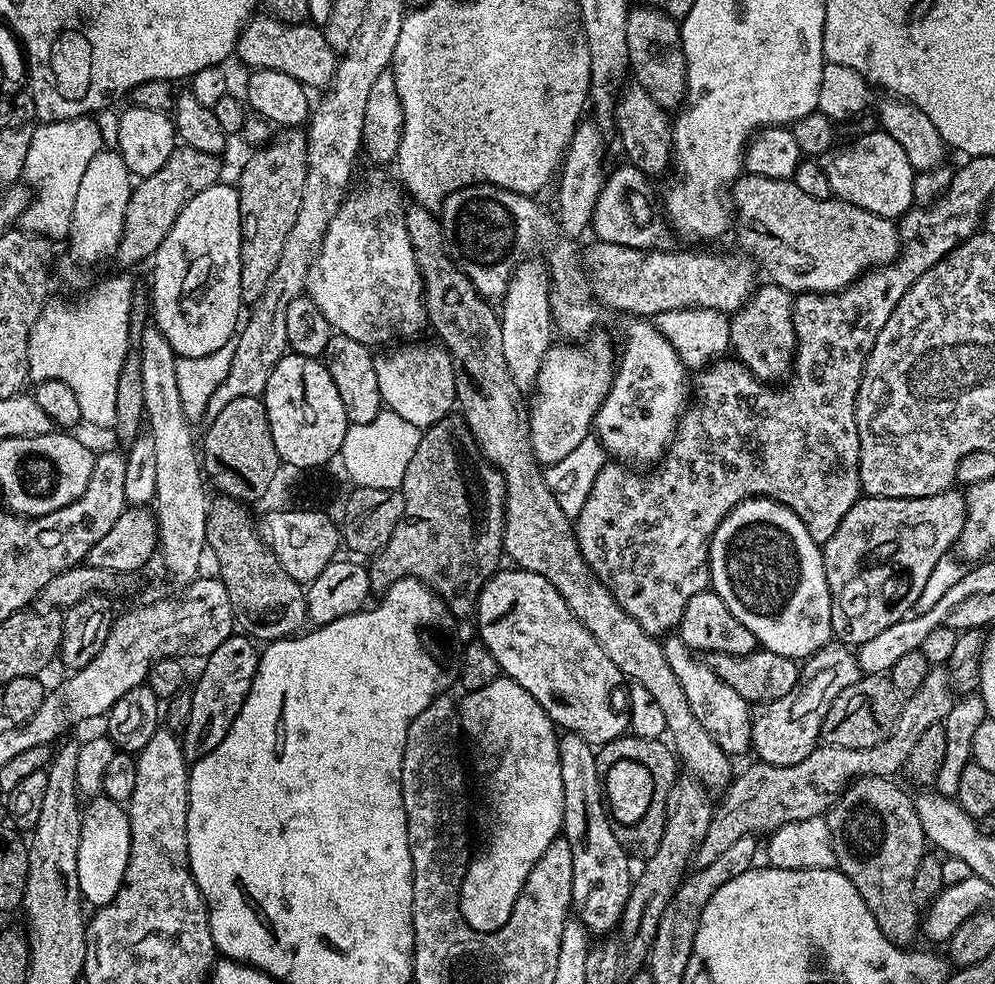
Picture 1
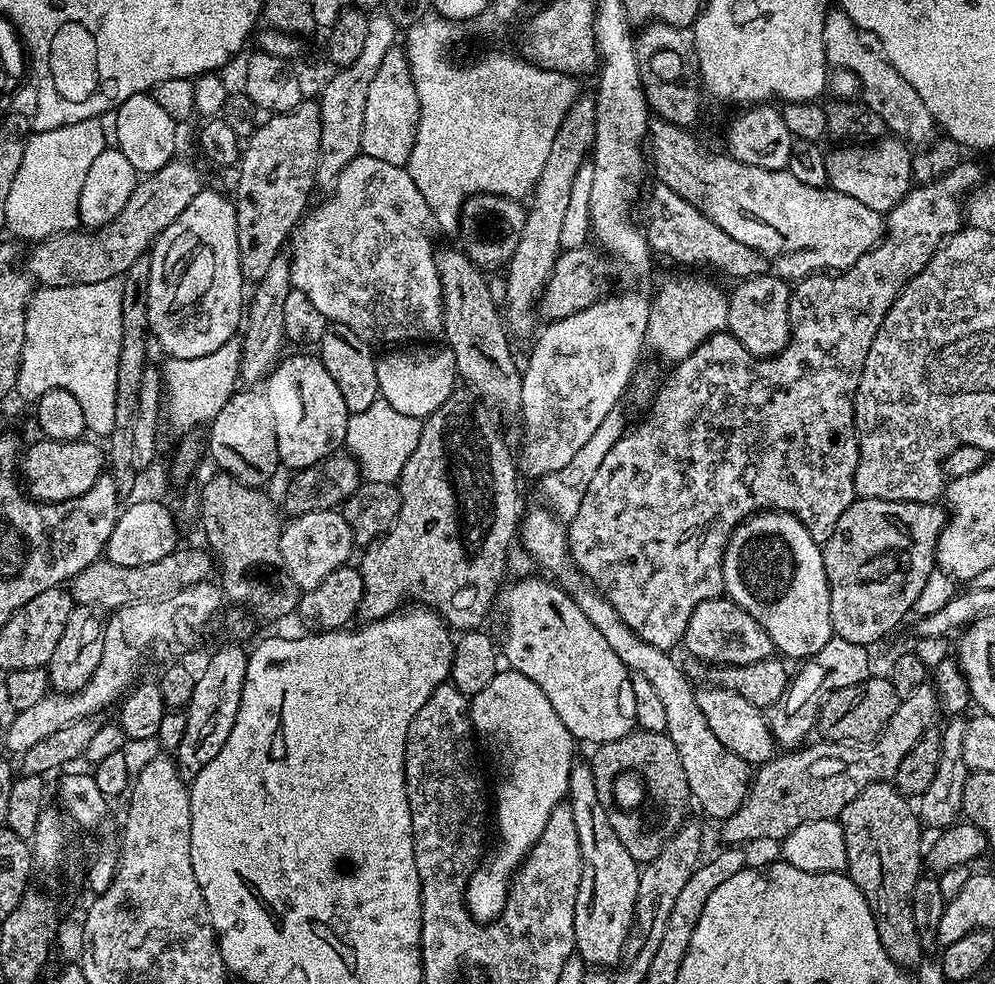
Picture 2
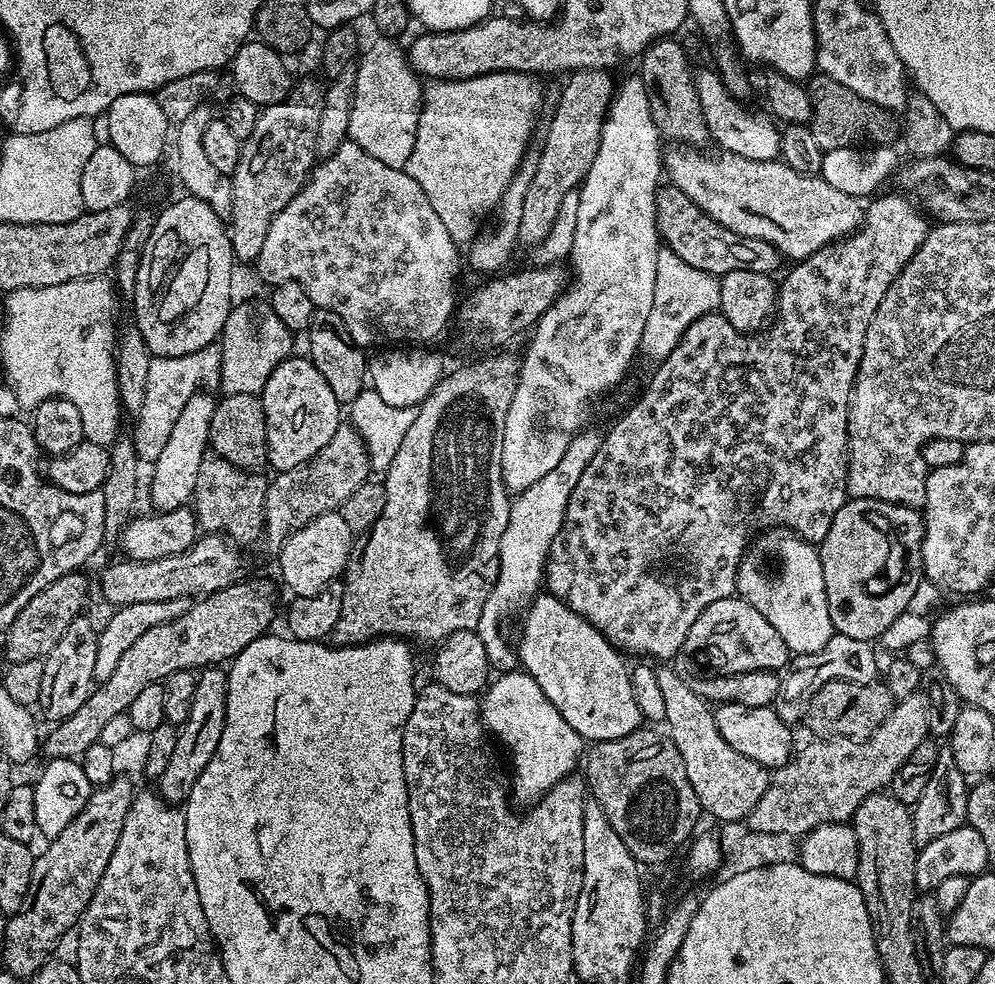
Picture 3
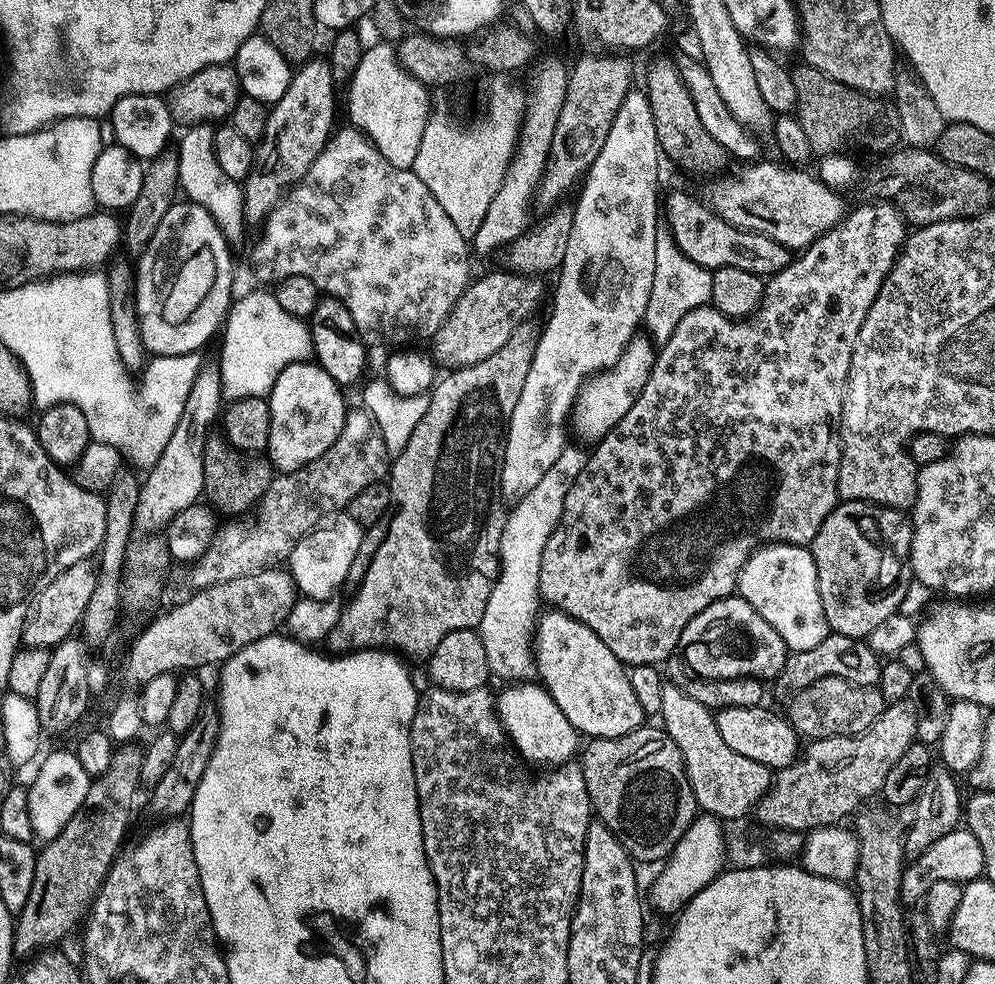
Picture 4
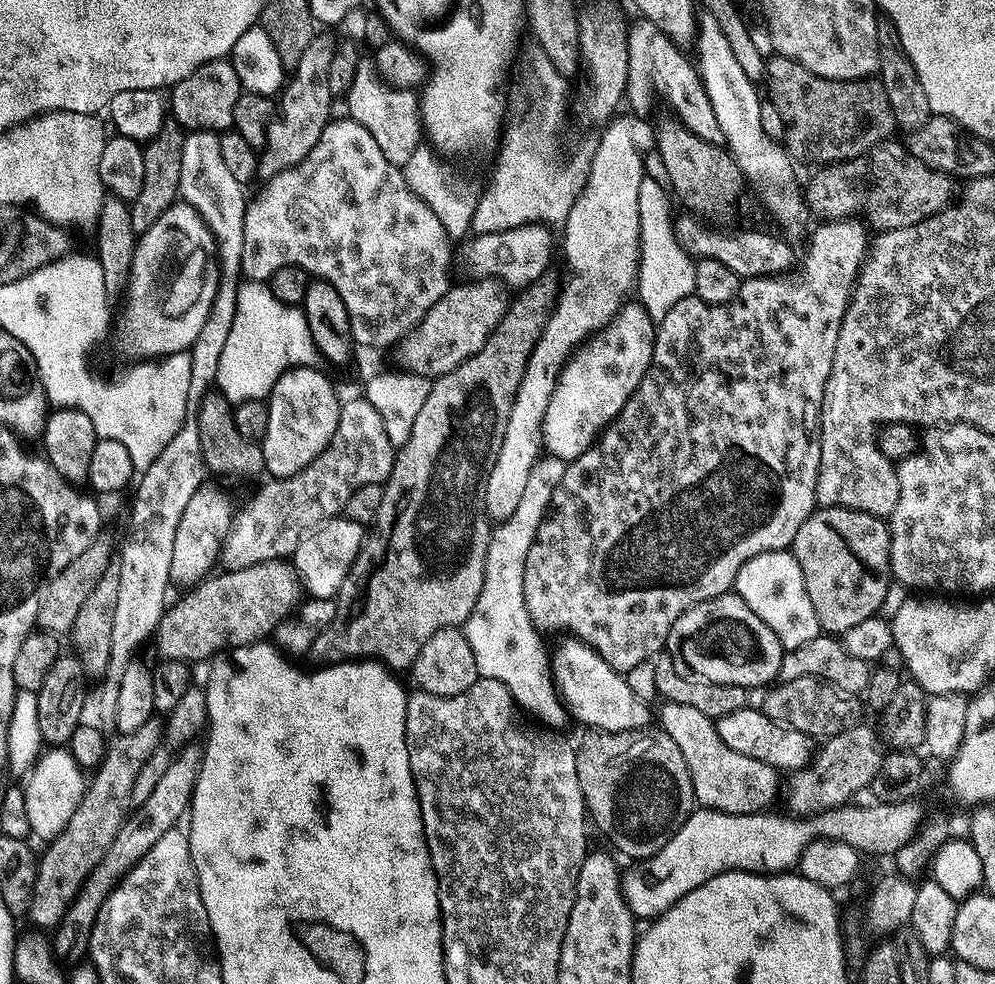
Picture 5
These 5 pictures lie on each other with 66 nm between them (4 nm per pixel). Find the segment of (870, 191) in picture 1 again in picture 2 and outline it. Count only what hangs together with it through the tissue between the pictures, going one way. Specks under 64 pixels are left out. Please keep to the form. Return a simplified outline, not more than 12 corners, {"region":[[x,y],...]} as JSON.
{"region":[[885,136],[827,155],[836,192],[886,214],[912,187],[909,145]]}

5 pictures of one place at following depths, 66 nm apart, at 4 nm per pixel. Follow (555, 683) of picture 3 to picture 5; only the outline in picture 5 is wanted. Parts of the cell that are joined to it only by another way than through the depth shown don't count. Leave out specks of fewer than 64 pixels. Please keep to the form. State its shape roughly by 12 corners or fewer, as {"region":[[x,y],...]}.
{"region":[[588,644],[554,656],[563,699],[592,730],[649,727],[649,705]]}

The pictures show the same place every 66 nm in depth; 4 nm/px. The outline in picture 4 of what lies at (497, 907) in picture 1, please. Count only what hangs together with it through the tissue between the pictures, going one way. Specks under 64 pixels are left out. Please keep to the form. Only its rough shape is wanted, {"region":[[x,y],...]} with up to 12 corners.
{"region":[[520,682],[498,698],[509,741],[554,766],[578,733],[547,691]]}

